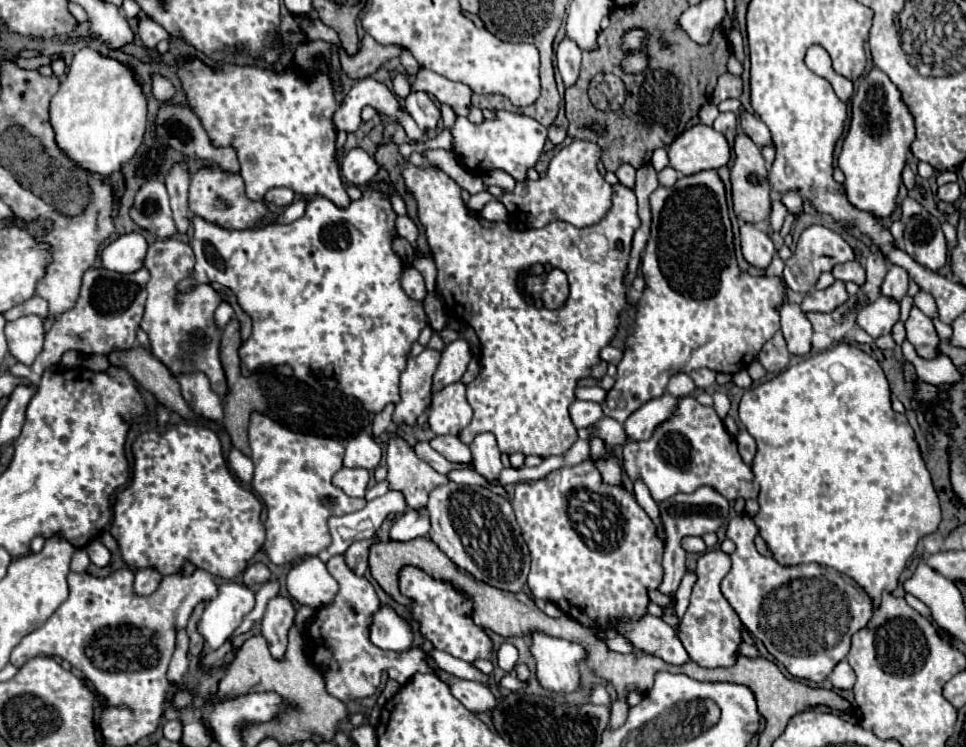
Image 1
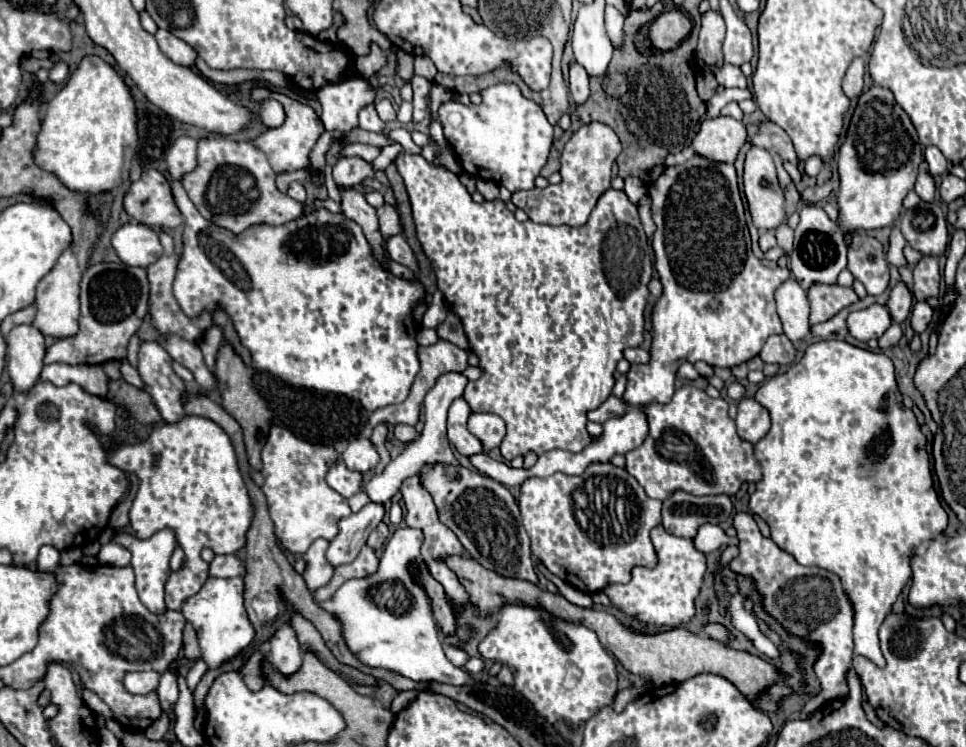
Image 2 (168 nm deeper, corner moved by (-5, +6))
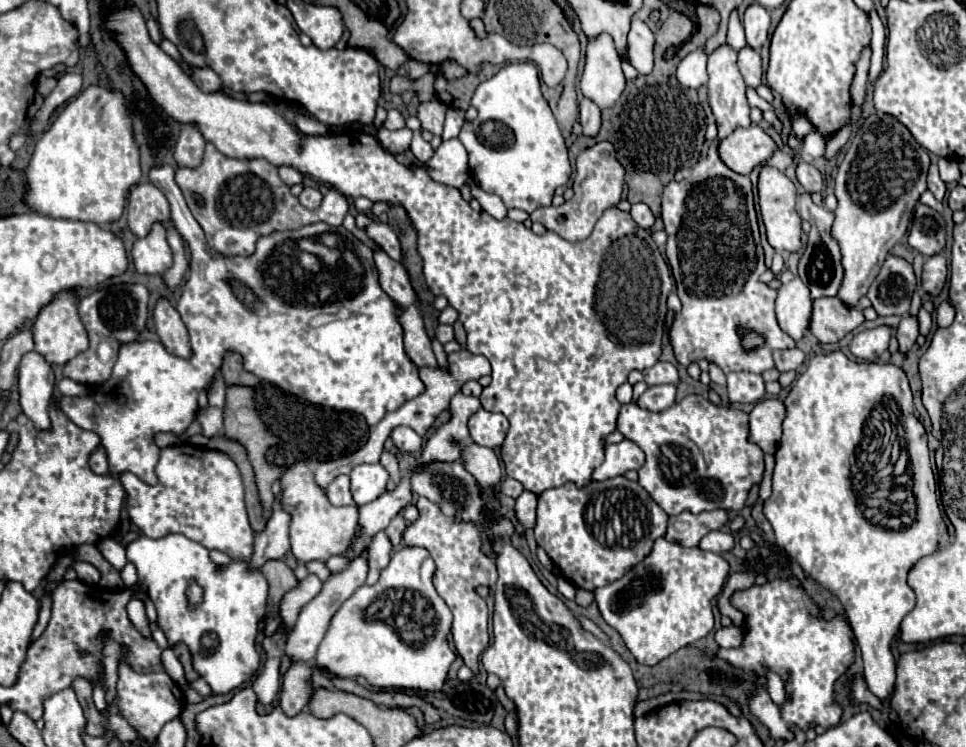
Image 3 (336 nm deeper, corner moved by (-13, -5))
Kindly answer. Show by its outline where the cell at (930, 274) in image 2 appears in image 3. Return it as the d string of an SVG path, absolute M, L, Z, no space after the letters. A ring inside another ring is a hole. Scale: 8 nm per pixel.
M943 254L929 256L927 262L923 264L923 276L921 276L921 286L925 292L931 296L937 296L947 280L947 262Z

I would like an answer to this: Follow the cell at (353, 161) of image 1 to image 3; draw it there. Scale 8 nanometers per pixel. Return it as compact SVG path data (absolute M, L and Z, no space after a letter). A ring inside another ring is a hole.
M207 142L207 146L205 146L205 154L203 154L201 166L197 166L197 168L177 168L175 170L175 182L181 188L183 198L185 198L187 206L189 206L193 218L203 228L207 246L211 250L215 250L217 254L227 256L227 258L253 254L257 238L263 236L263 234L271 234L275 230L297 230L297 228L303 228L307 224L313 224L313 222L327 222L331 226L341 226L343 218L345 218L345 214L349 210L349 200L343 198L343 194L339 194L337 190L329 190L325 194L325 198L323 198L323 202L321 202L319 208L307 210L307 208L303 208L299 204L299 198L295 198L289 192L289 186L279 178L277 168L271 166L267 160L263 160L263 158L235 160L235 158L229 158L229 156L221 154L211 142ZM195 194L201 194L205 198L203 206L199 206L195 202L195 198L193 198Z

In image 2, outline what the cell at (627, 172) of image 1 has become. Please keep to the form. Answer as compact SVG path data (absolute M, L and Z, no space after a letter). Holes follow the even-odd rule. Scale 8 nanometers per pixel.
M627 177L625 179L625 193L633 203L637 203L645 195L645 191L647 191L645 183L639 177Z

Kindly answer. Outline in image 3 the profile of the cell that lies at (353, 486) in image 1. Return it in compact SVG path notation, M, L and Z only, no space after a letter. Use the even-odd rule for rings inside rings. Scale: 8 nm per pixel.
M337 476L329 488L327 488L327 498L333 506L347 506L347 504L353 504L351 502L351 490L349 490L349 476Z

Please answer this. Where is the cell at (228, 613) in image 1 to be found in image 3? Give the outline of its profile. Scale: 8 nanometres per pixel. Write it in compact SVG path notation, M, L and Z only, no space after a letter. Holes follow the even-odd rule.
M169 534L165 538L147 538L141 536L127 546L127 560L135 564L139 574L139 584L147 590L157 608L159 626L165 632L171 644L183 642L187 644L195 672L211 686L213 694L229 694L247 682L259 668L259 652L255 646L259 620L265 616L267 604L267 580L259 568L253 568L247 562L233 560L227 566L219 566L209 558L209 550L197 542L191 542L183 534ZM191 582L197 582L203 590L203 600L197 606L191 606L187 600L186 590Z

